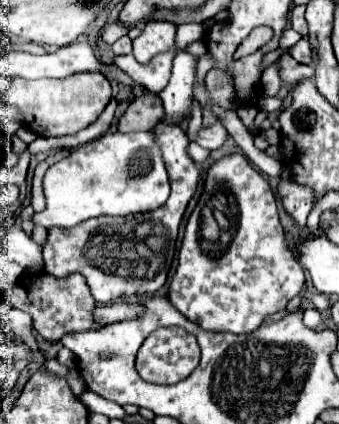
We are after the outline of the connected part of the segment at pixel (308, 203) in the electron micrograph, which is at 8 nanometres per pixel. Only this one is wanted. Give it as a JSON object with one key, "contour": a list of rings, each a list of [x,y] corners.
{"contour":[[[280,179],[276,189],[278,189],[278,197],[280,197],[286,213],[294,219],[294,223],[300,229],[304,229],[306,217],[312,209],[312,191],[308,191],[306,187],[296,187],[288,179]]]}

